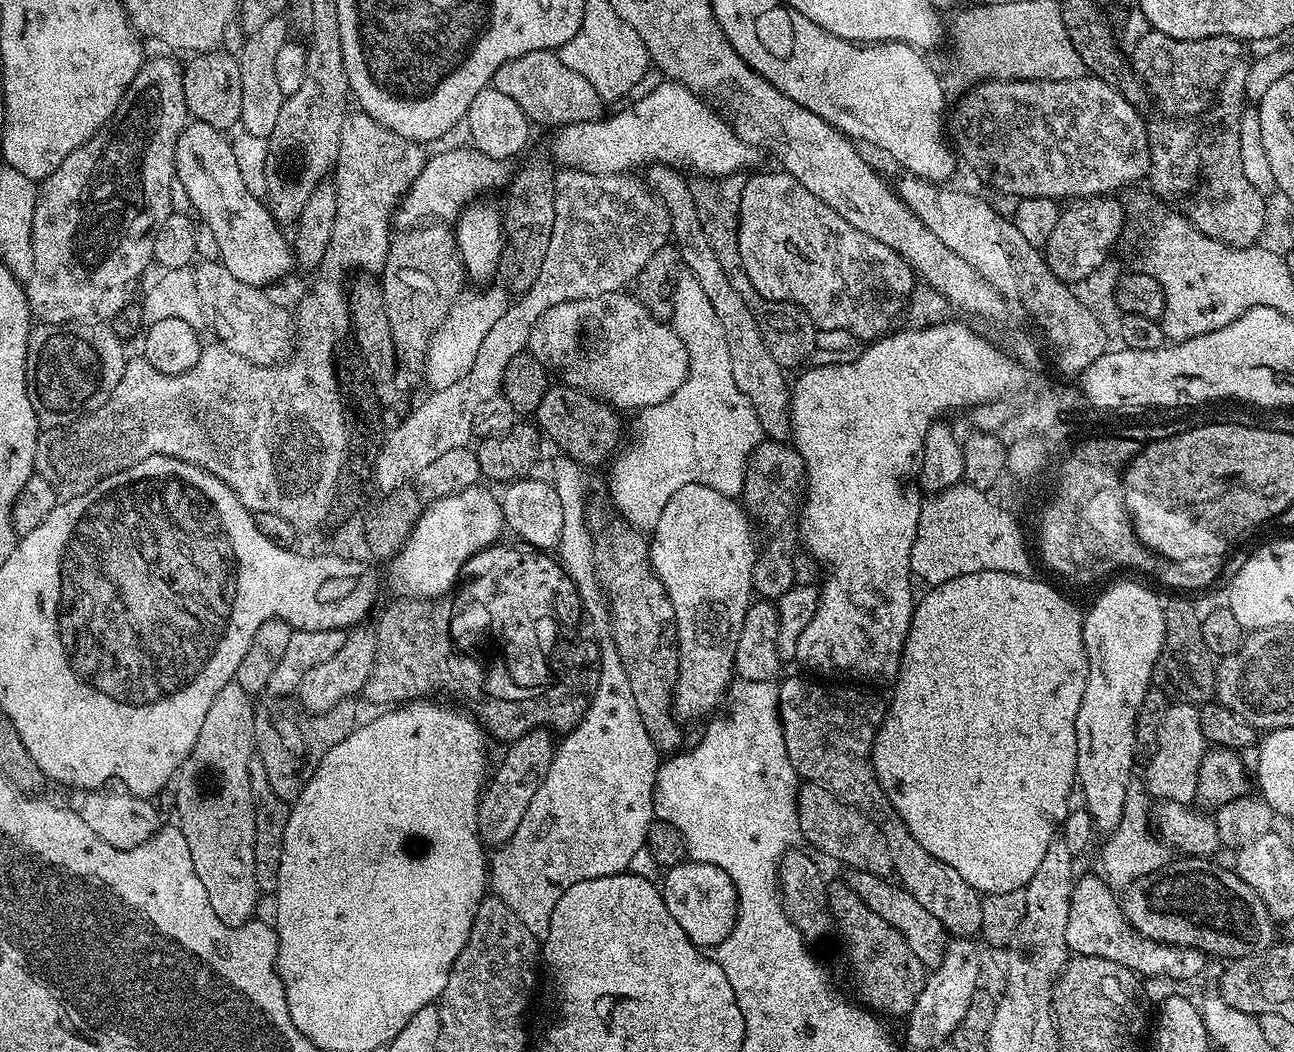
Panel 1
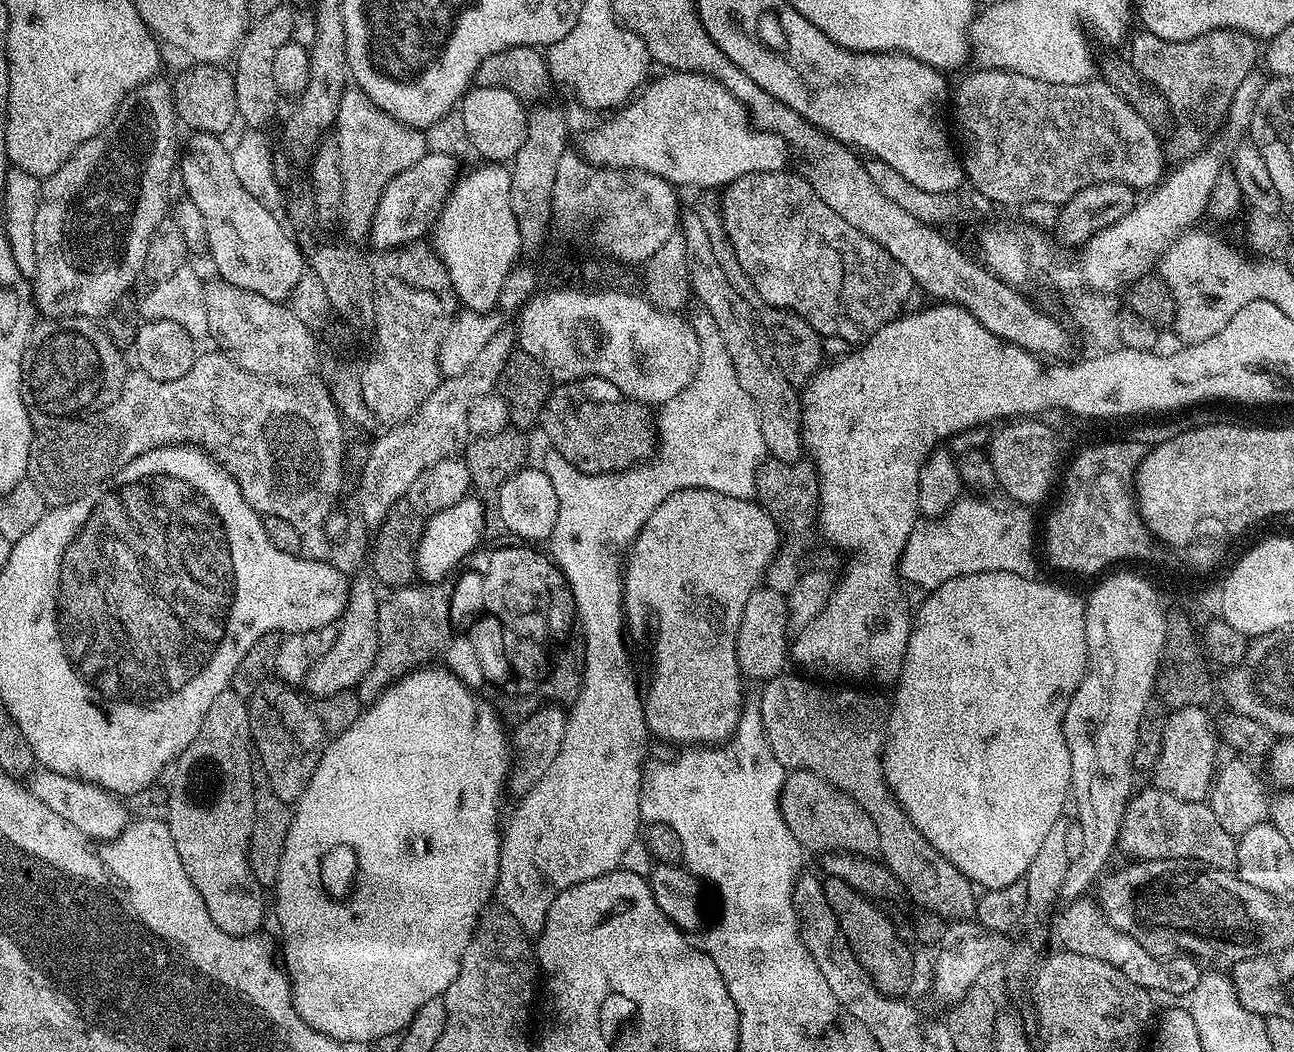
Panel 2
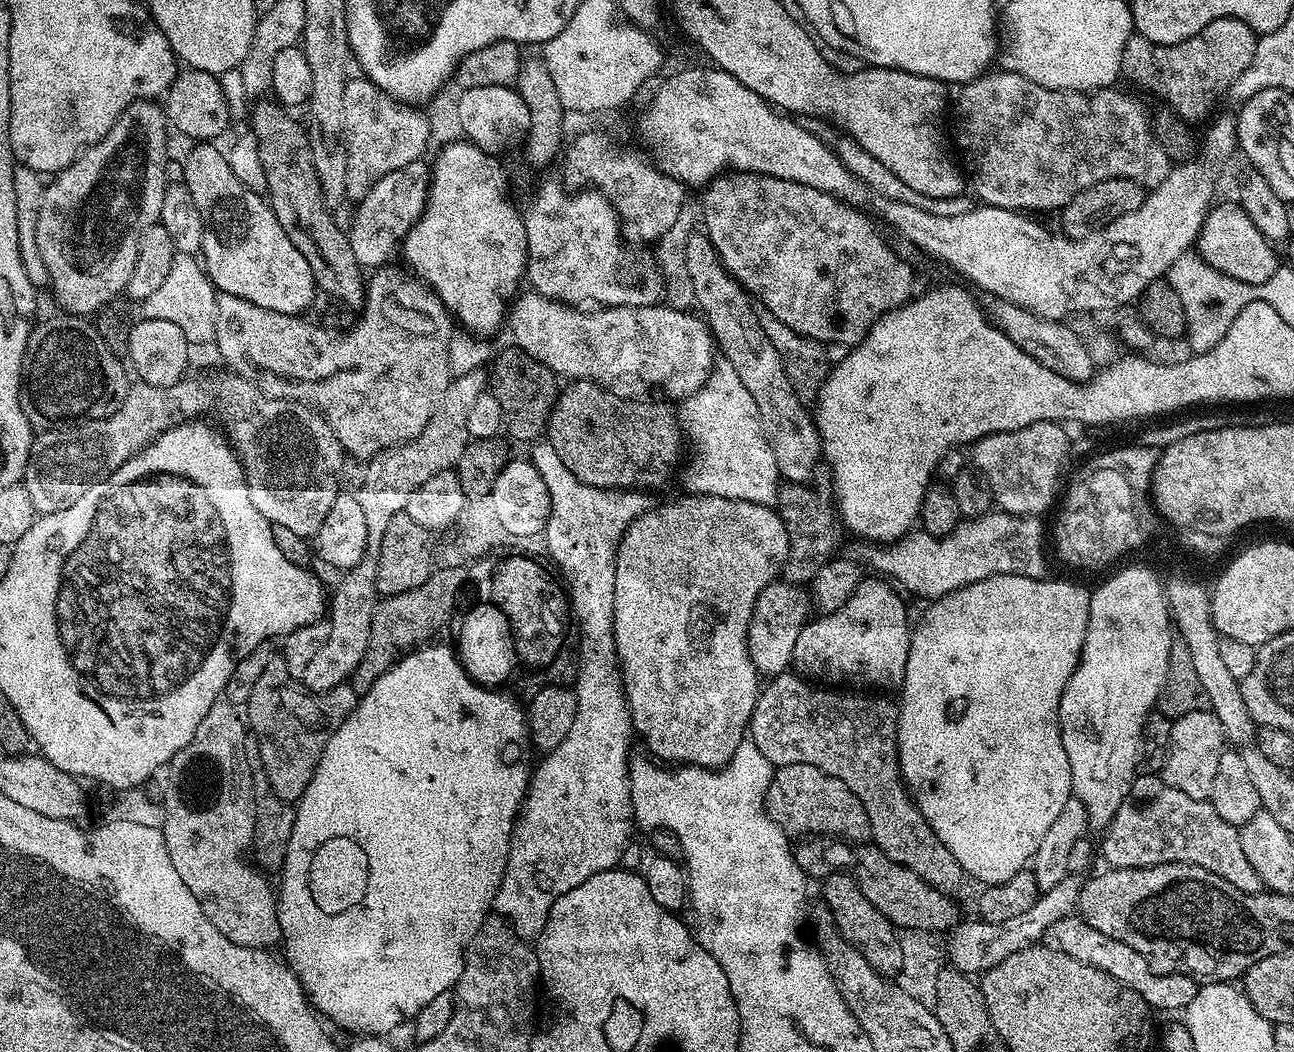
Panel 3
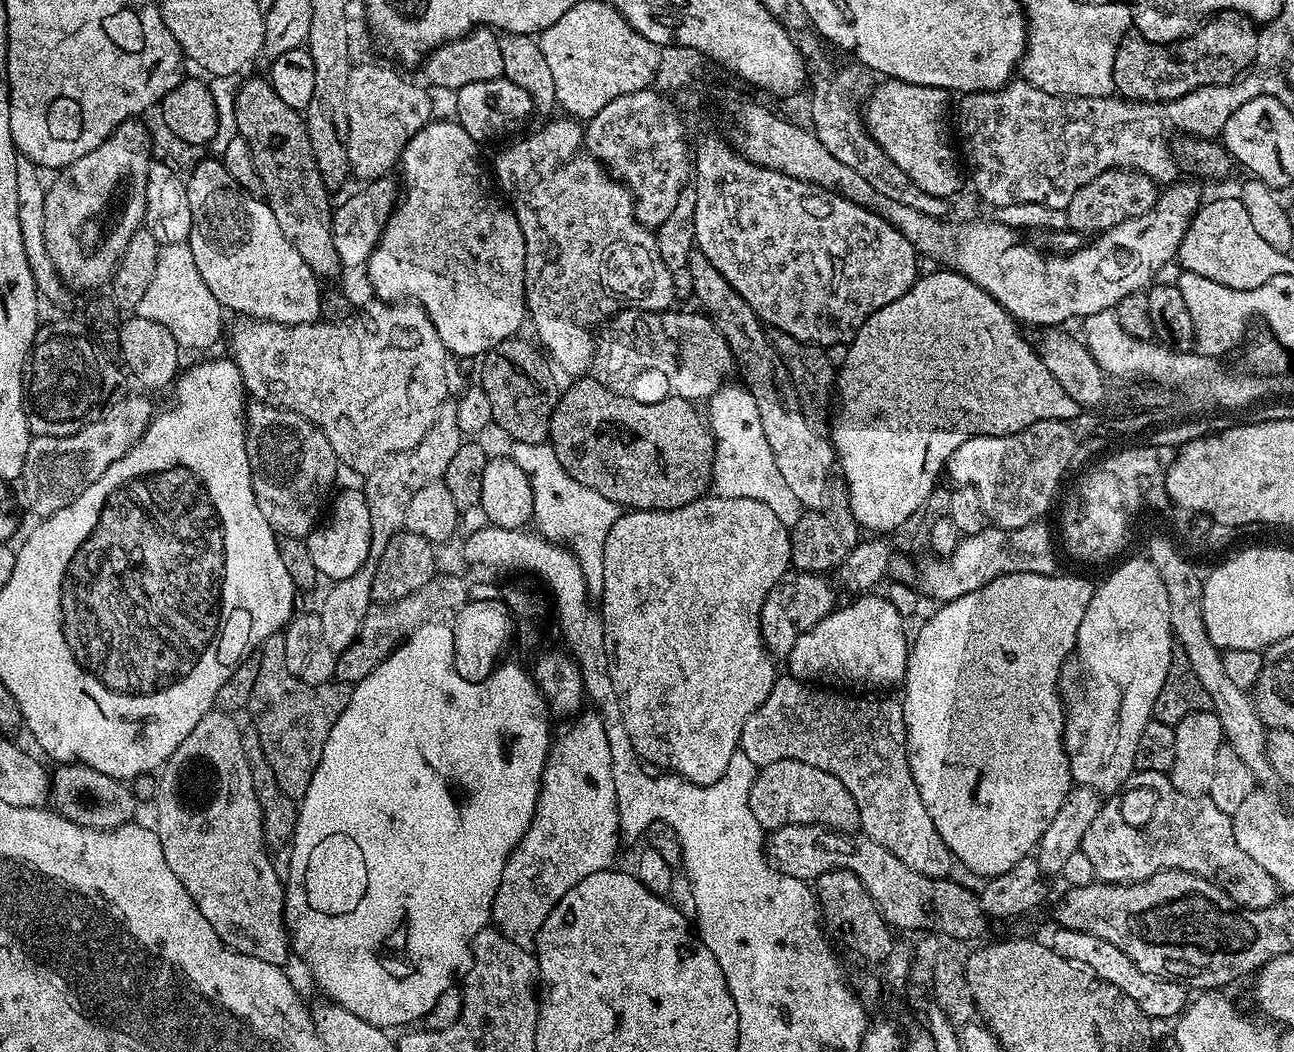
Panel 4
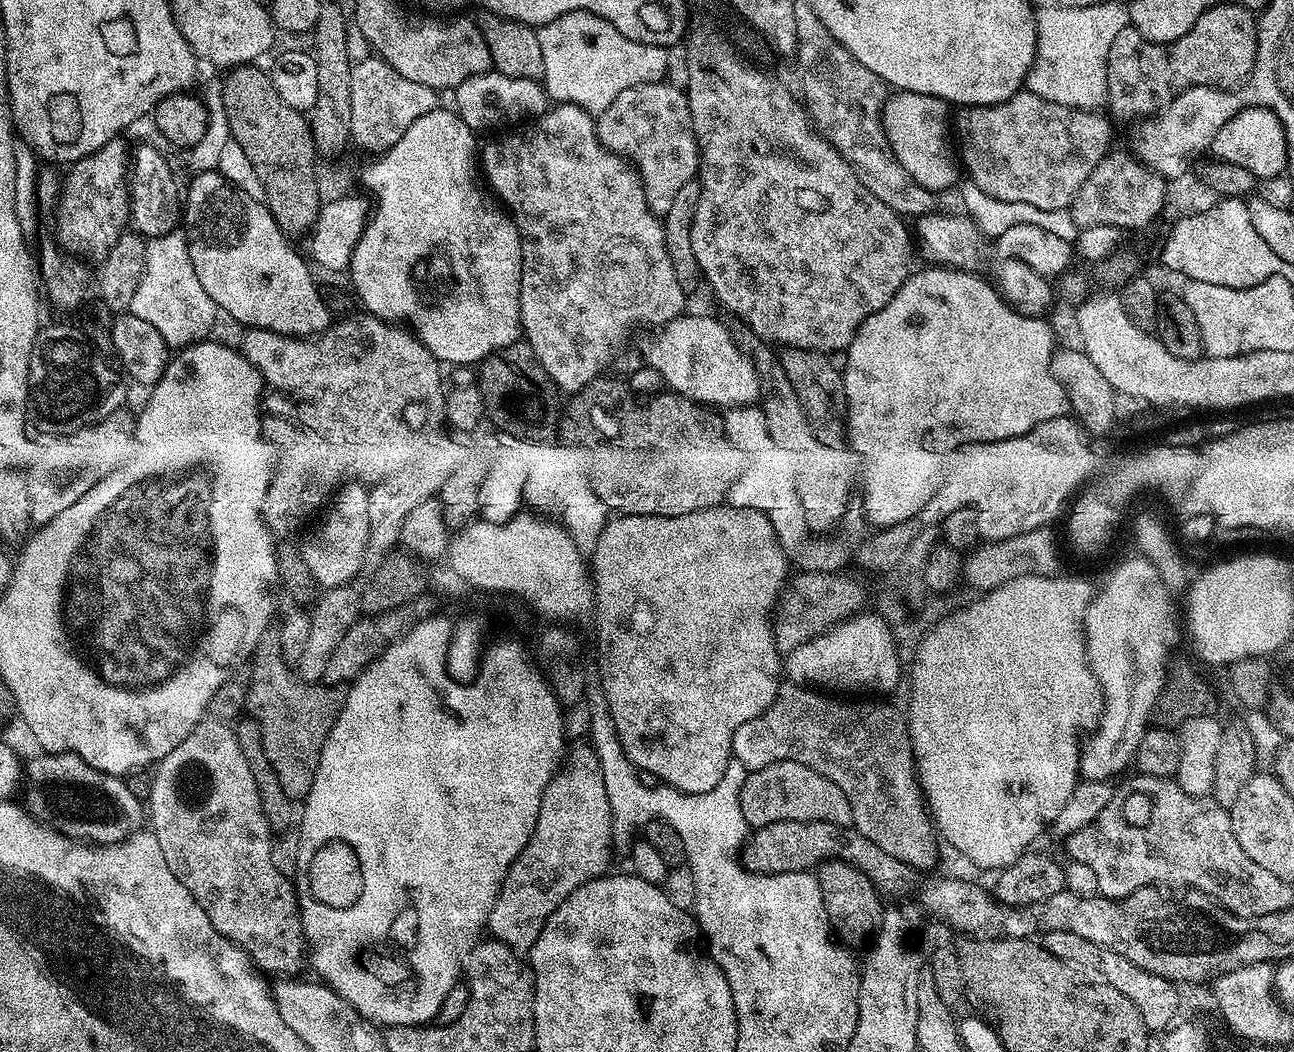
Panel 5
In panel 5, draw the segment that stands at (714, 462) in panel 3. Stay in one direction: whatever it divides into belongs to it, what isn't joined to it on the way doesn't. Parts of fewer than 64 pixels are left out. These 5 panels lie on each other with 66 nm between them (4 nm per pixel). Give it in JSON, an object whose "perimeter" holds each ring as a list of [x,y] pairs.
{"perimeter":[[[763,407],[729,408],[723,413],[722,419],[728,443],[738,453],[739,459],[740,456],[744,459],[741,464],[739,461],[738,471],[731,477],[727,503],[733,508],[764,512],[766,518],[770,518],[781,546],[786,550],[799,549],[809,539],[810,529],[802,510],[802,502],[798,502],[798,494],[788,485],[788,479],[782,470],[782,458],[778,458],[778,446],[774,446],[774,438],[766,426]]]}

